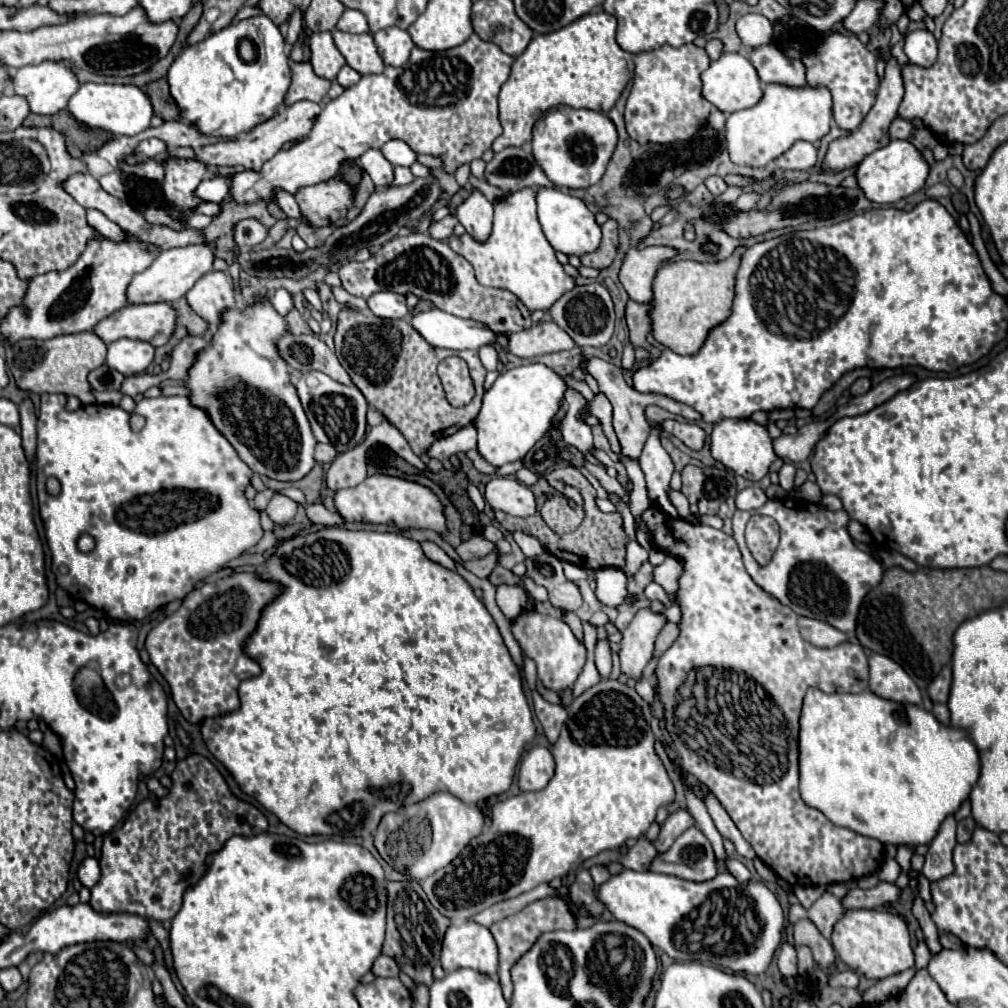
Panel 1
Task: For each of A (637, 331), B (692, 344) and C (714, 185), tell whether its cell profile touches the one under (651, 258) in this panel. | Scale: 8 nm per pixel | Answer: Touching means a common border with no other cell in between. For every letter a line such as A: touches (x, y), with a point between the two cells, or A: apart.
A: touches (638, 302)
B: touches (653, 278)
C: apart

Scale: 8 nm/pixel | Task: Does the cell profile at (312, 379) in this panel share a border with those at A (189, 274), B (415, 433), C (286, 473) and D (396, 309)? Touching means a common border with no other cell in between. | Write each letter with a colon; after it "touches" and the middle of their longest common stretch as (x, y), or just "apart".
A: apart
B: touches (362, 394)
C: touches (305, 412)
D: apart

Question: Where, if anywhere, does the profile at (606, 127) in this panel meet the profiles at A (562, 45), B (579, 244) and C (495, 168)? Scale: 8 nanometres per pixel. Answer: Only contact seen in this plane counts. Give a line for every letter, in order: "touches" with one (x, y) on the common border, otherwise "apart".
A: touches (565, 106)
B: touches (562, 189)
C: touches (539, 166)

